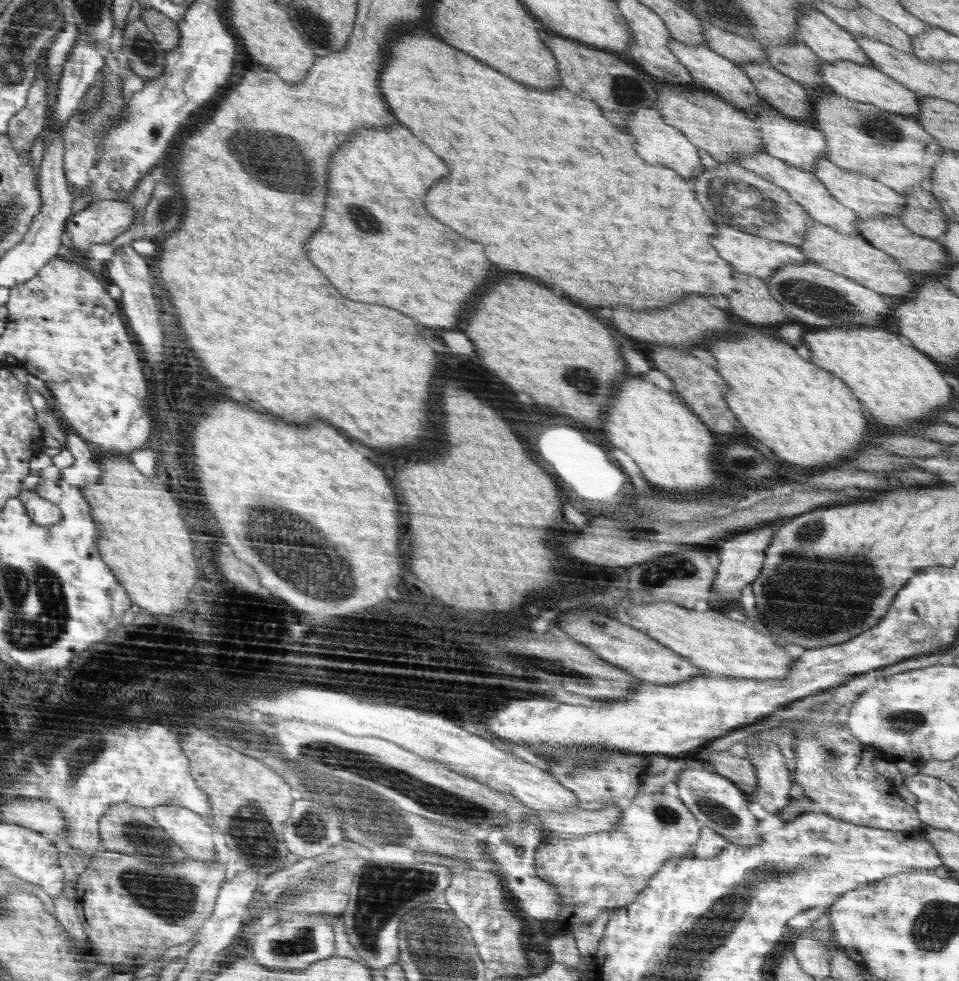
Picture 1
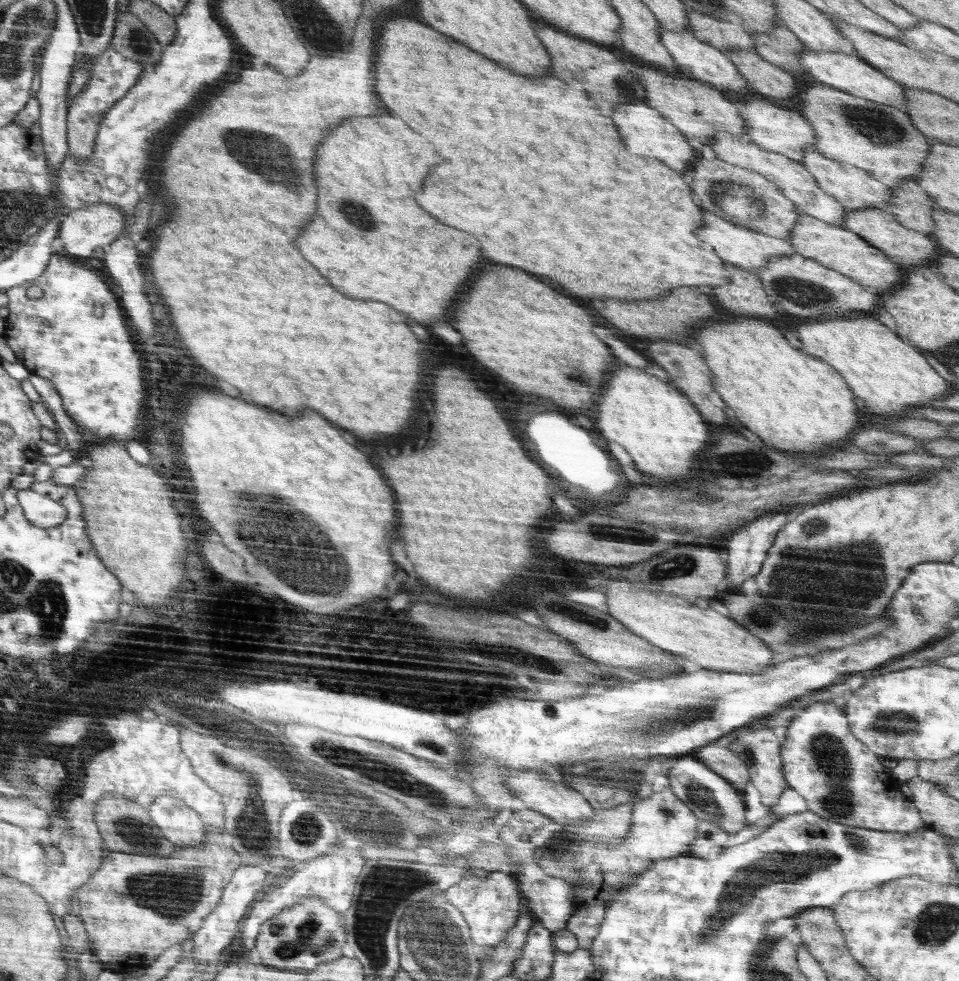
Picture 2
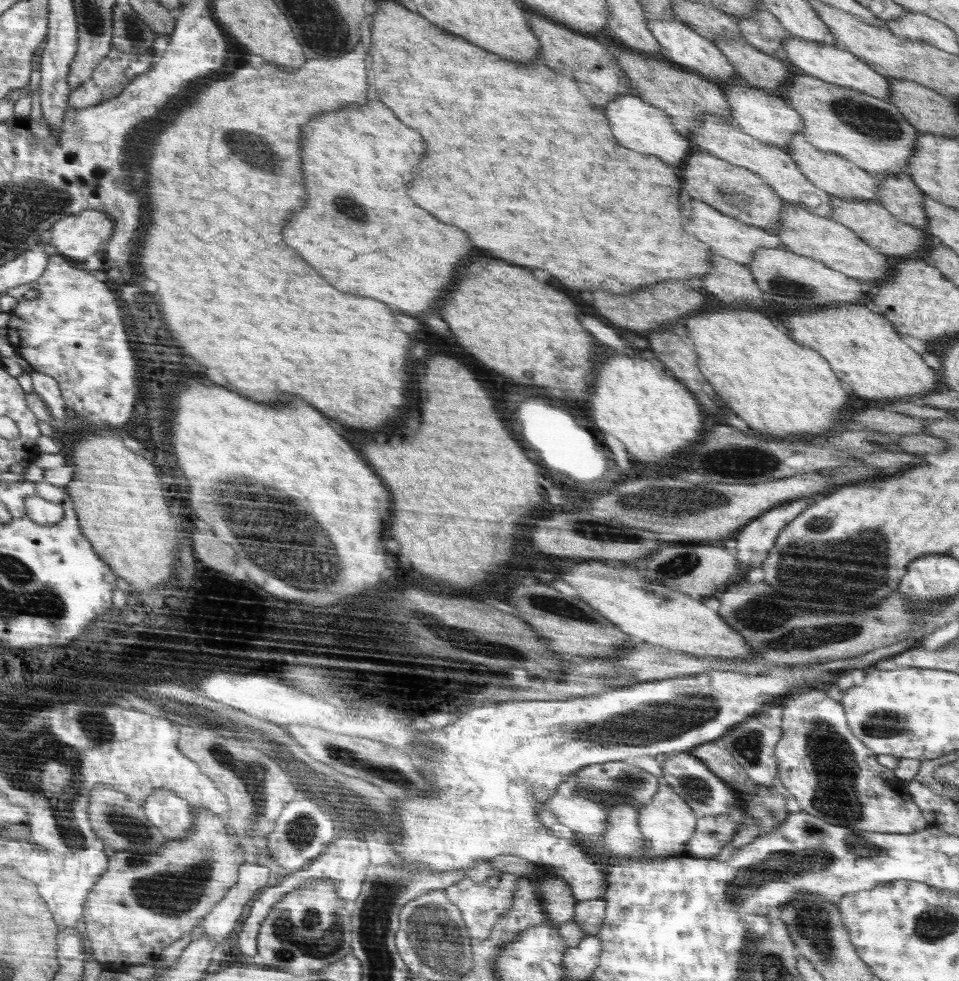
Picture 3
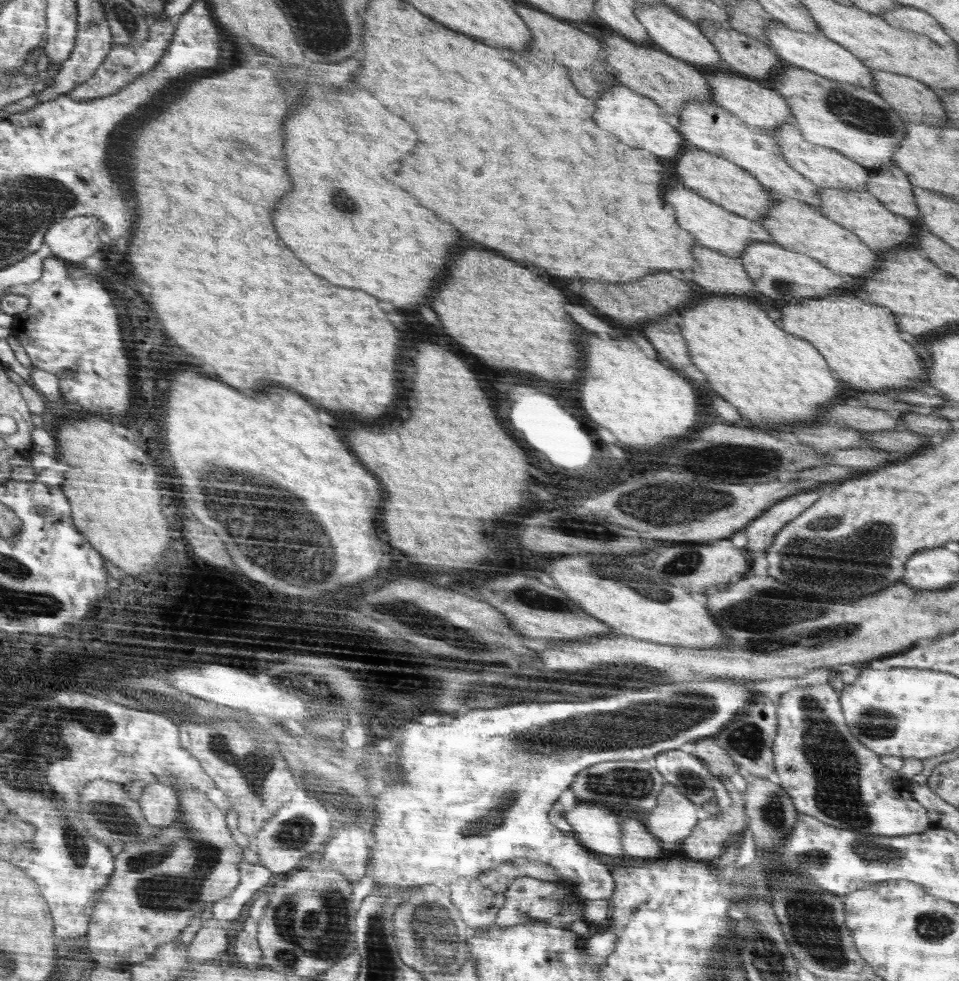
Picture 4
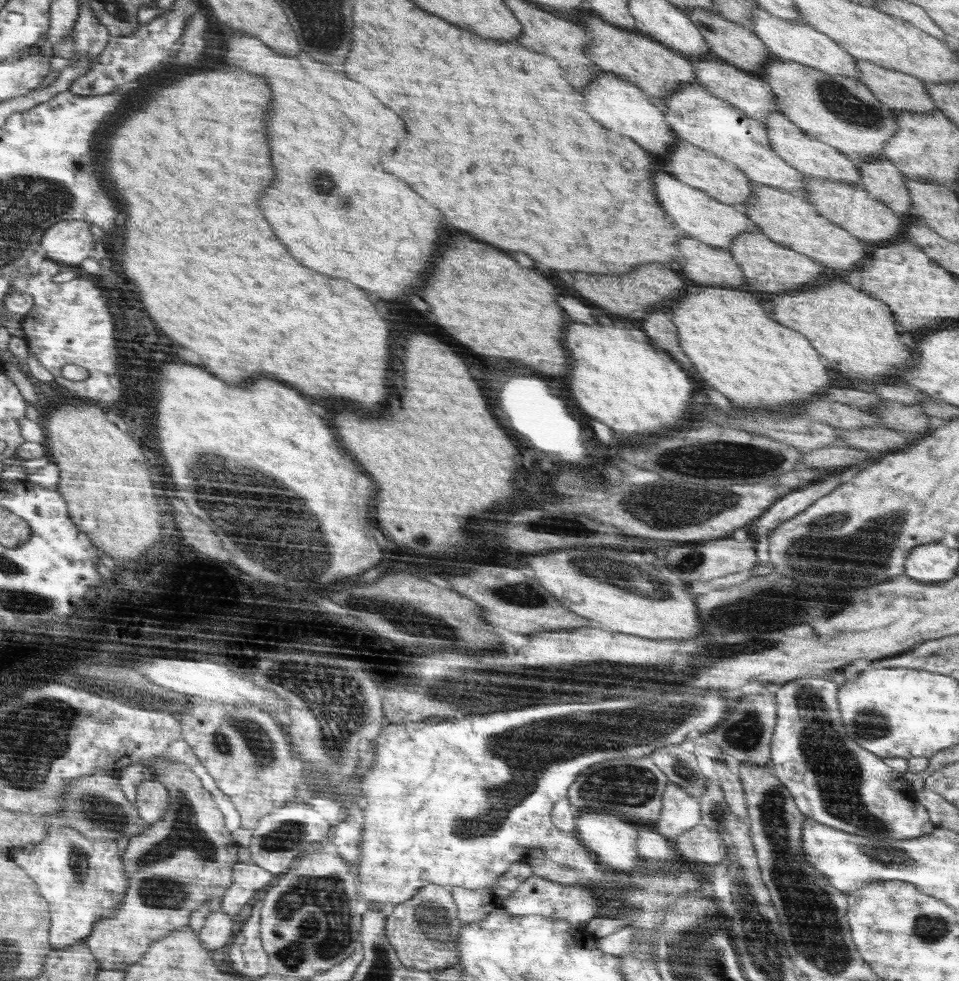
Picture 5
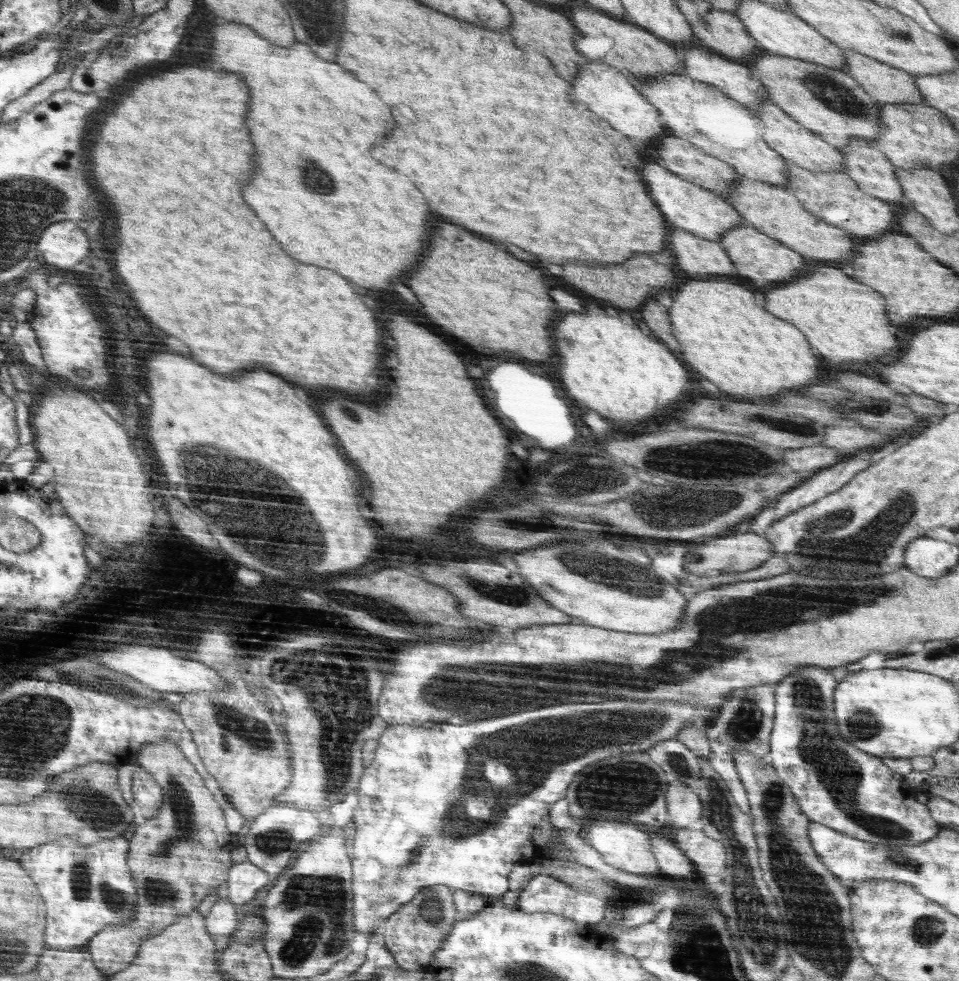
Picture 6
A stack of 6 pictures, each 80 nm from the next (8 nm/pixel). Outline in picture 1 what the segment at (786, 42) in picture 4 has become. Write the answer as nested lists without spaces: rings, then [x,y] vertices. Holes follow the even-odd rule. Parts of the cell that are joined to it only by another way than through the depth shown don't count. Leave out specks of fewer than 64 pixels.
[[[821,60],[819,64],[819,75],[823,82],[827,84],[830,91],[838,93],[840,96],[871,104],[878,108],[883,108],[884,110],[917,120],[915,116],[918,114],[919,104],[917,100],[920,96],[874,66],[869,67],[848,61],[831,63]]]

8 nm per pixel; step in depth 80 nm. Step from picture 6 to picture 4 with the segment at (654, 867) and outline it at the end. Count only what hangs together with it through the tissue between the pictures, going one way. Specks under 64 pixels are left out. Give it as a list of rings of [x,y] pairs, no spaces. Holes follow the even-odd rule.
[[[576,802],[573,810],[565,814],[576,839],[590,852],[600,852],[607,864],[630,862],[622,850],[623,828],[617,814],[600,804]]]

